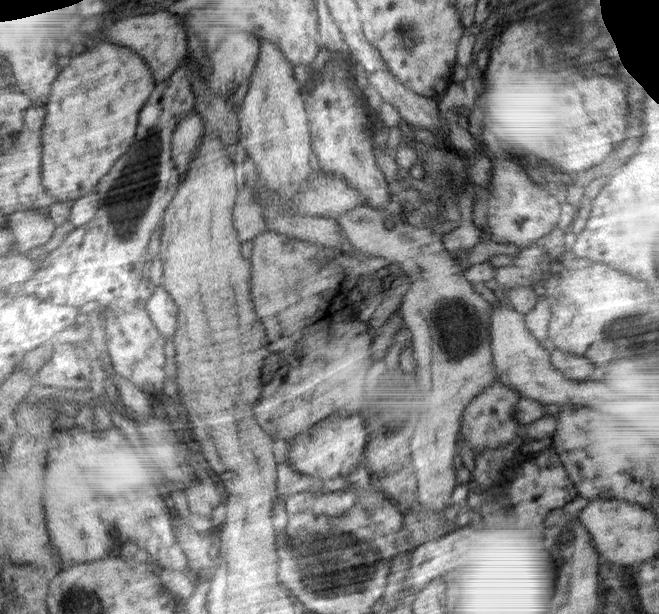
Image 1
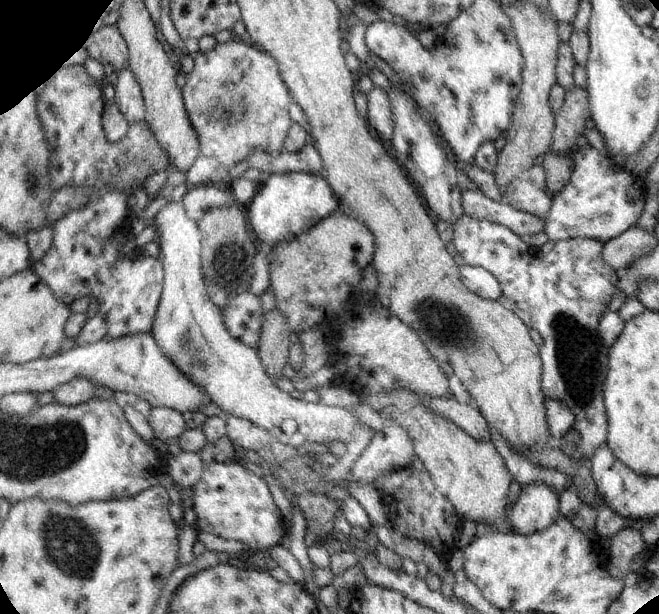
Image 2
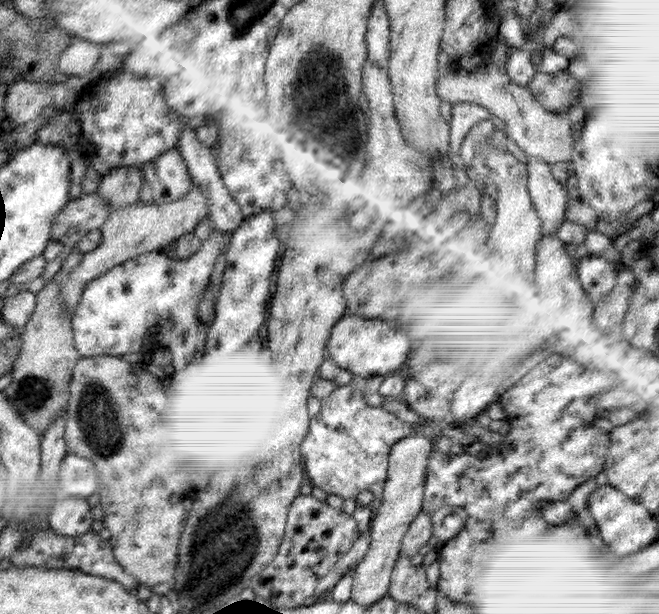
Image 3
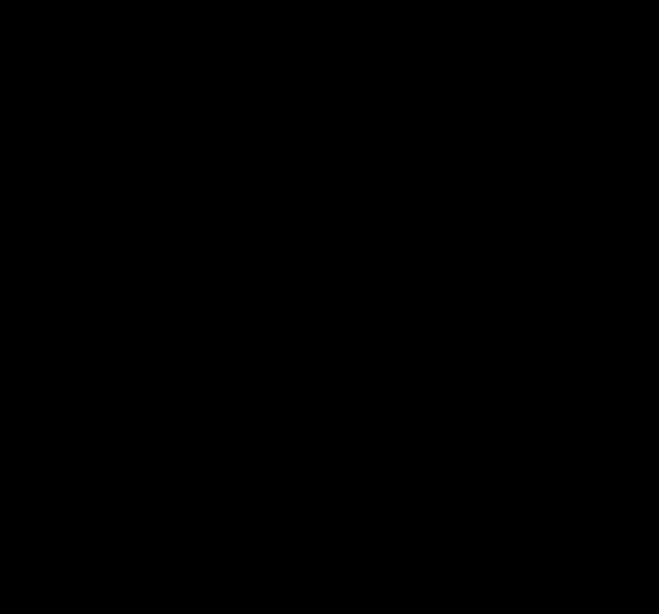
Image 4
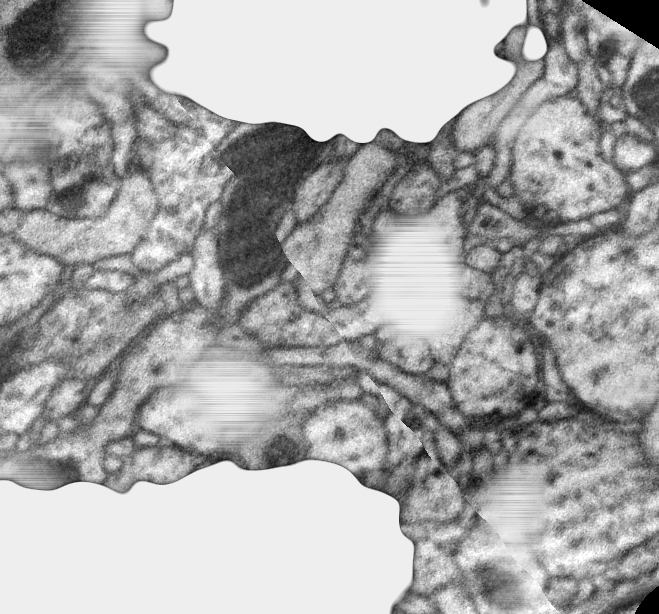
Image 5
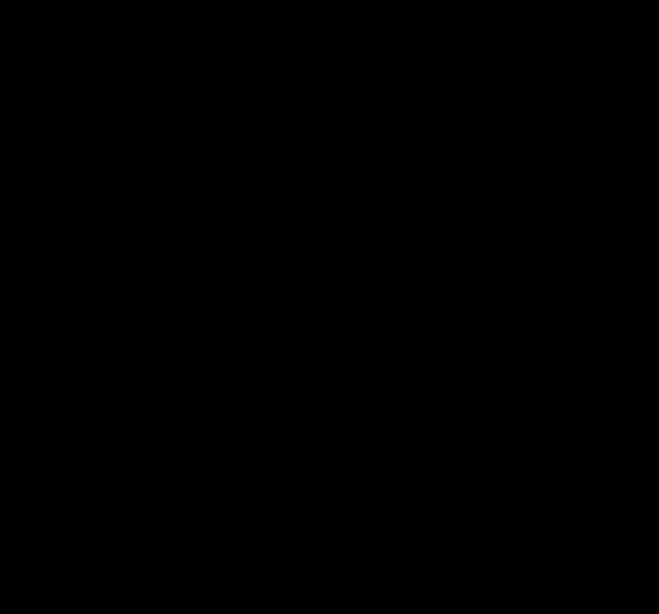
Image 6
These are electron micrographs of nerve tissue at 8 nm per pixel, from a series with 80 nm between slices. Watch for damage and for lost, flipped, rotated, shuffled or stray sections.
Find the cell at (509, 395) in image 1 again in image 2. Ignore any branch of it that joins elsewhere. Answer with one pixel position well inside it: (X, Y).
(85, 256)

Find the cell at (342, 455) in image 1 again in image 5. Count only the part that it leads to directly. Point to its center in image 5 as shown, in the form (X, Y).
(178, 416)

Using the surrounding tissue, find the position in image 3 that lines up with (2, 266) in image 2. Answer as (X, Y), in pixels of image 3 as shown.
(620, 505)

